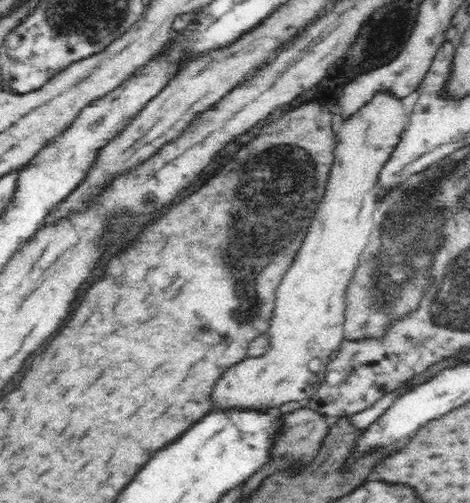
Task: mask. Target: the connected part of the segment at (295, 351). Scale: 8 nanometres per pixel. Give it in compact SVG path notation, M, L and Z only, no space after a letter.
M378 91L372 99L352 117L345 119L340 127L340 143L334 149L334 162L329 173L324 195L318 201L313 221L306 231L306 237L300 245L296 257L286 270L286 275L276 289L275 308L268 328L270 347L260 357L244 358L240 363L230 367L216 383L212 397L216 397L214 409L265 409L277 411L289 401L310 399L319 392L320 384L326 378L330 355L338 350L345 340L343 325L345 323L345 304L347 288L354 279L355 272L363 261L369 241L376 230L377 183L380 170L390 157L404 131L405 112L402 101L395 98L390 91Z

